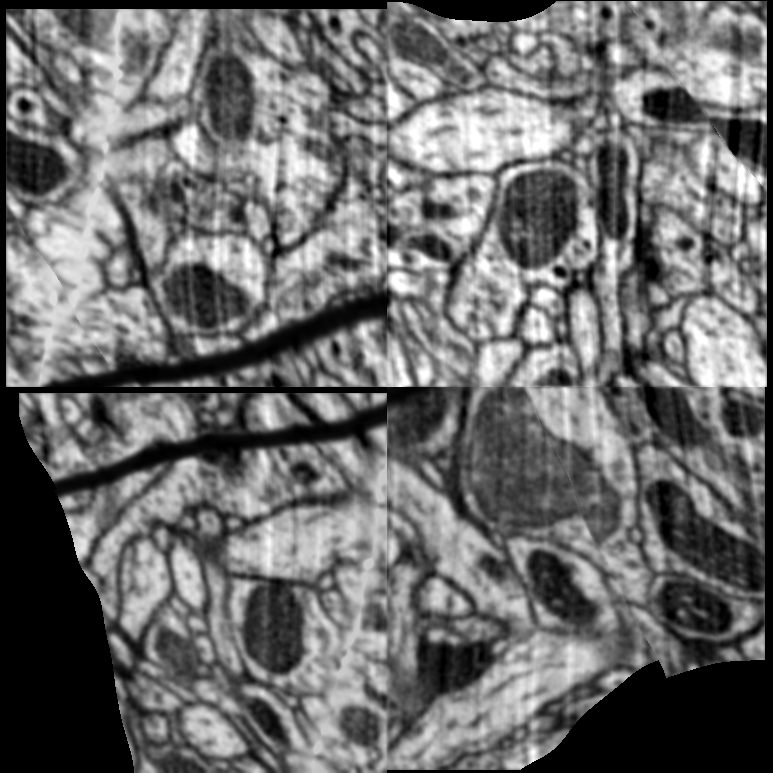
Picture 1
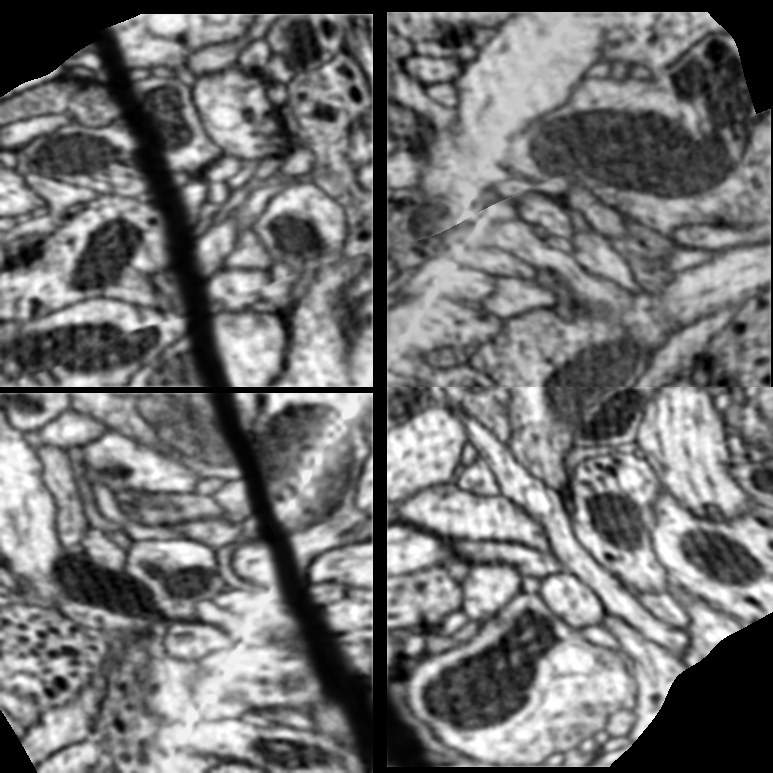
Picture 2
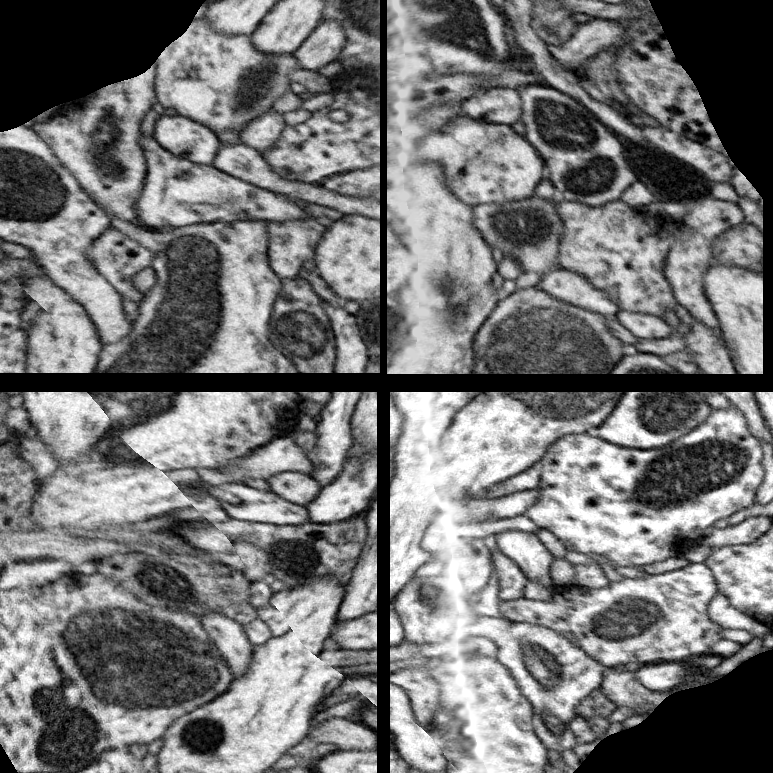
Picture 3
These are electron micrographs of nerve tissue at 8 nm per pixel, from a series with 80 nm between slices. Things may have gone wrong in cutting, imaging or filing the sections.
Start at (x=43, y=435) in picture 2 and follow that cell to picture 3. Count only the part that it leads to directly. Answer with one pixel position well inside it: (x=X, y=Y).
(x=645, y=327)

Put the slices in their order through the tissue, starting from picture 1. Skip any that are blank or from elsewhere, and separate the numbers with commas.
1, 2, 3

